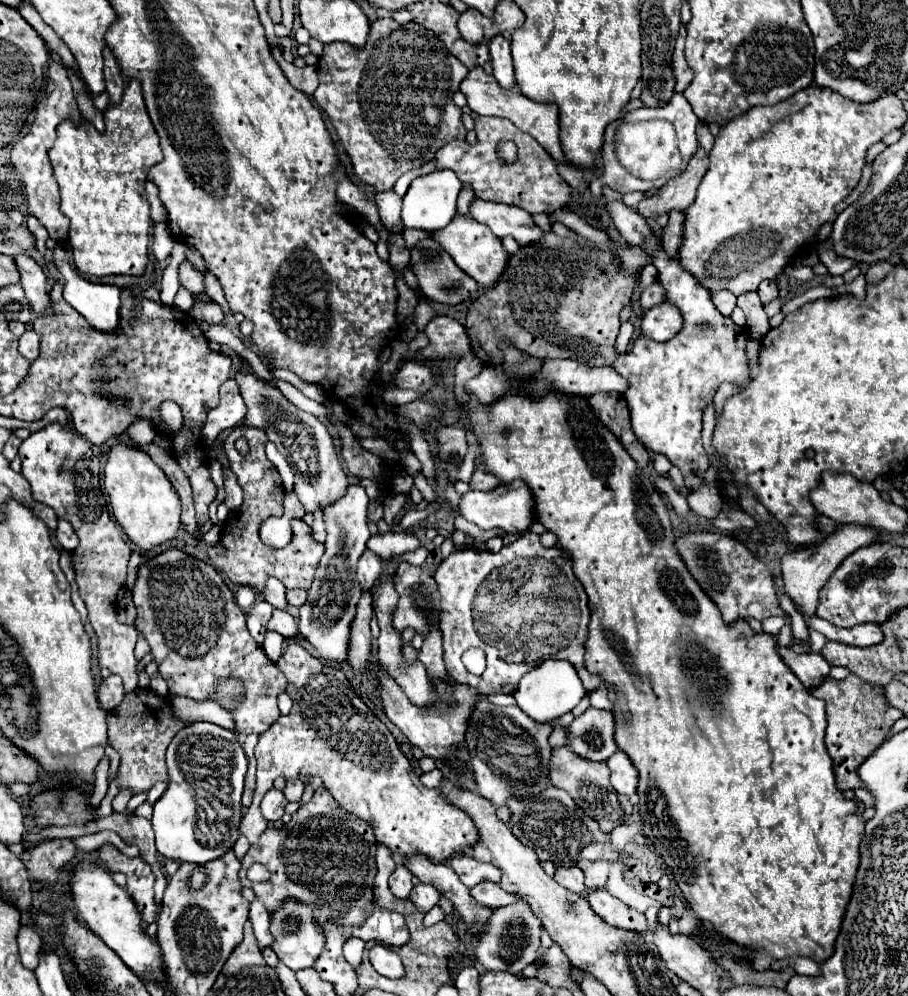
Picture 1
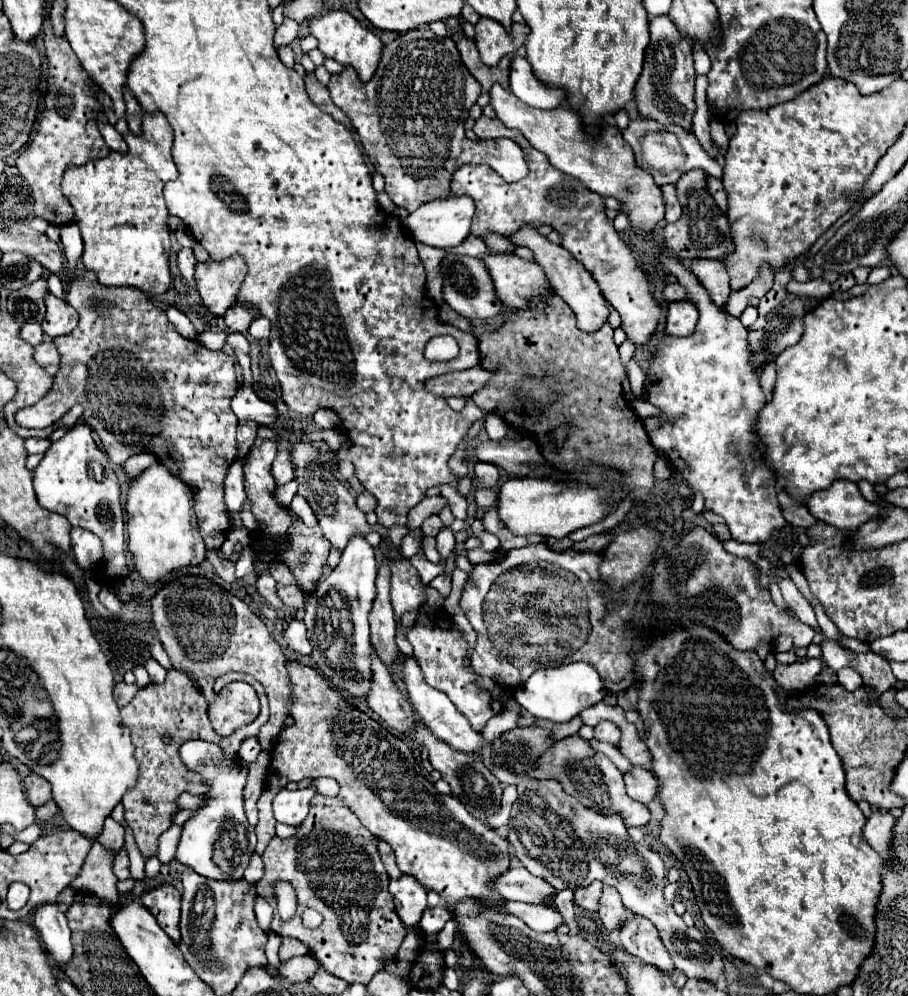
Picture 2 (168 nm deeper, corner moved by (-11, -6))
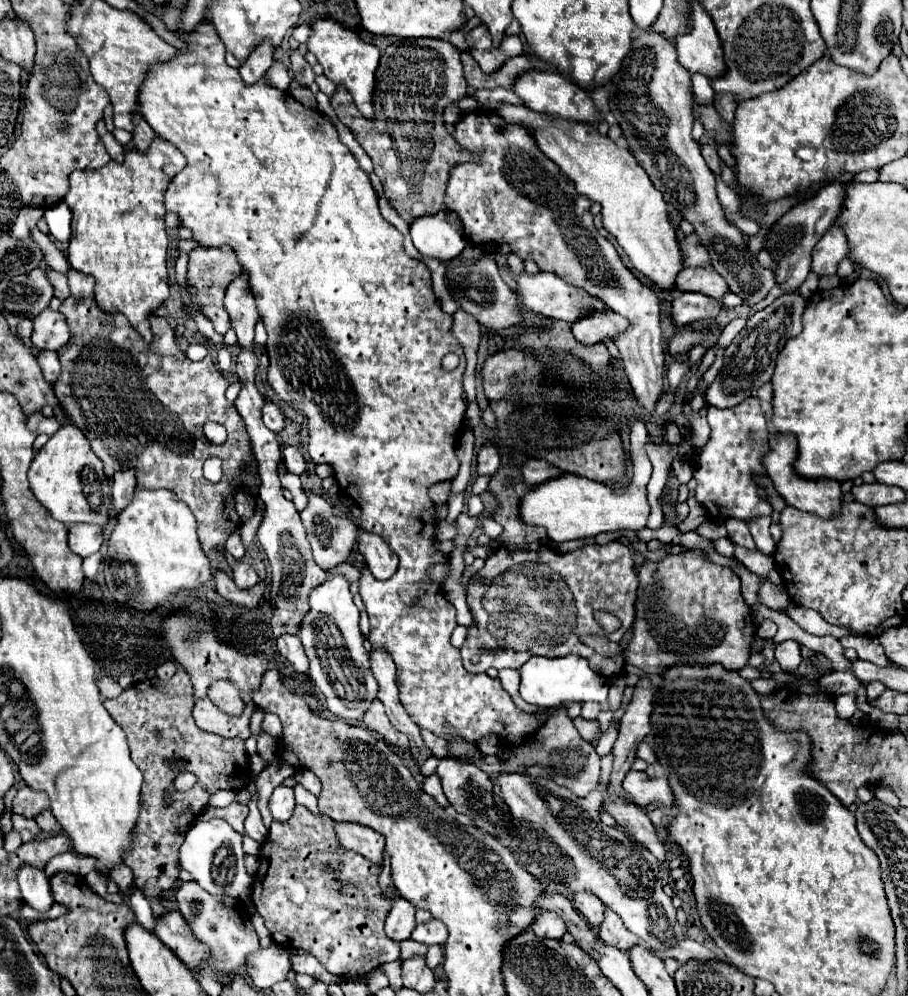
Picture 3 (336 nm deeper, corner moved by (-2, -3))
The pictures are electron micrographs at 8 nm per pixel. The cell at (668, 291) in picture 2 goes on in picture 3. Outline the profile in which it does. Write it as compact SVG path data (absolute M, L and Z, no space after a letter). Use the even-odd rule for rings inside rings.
M687 267L677 277L677 289L679 291L701 291L709 297L721 299L723 293L727 291L727 283L725 279L721 279L721 275L717 275L713 267L699 267L699 269Z

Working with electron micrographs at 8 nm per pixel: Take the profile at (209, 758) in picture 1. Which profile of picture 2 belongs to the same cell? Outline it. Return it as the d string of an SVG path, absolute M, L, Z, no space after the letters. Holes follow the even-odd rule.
M188 740L180 746L180 758L188 770L198 772L206 782L206 806L198 808L190 820L182 824L182 836L176 848L176 860L198 874L212 880L238 880L256 846L256 832L244 814L244 786L248 780L248 764L238 756L226 762L218 744L206 740Z

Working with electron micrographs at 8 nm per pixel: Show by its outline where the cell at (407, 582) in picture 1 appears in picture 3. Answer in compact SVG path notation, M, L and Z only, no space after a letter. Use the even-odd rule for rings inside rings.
M363 531L357 539L357 551L363 555L367 569L375 579L389 579L399 565L399 559L391 547L387 547L385 539L379 535Z

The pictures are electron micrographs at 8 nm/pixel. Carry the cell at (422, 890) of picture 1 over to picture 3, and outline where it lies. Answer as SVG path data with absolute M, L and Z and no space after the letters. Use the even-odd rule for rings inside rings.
M431 919L425 925L417 925L411 939L419 941L419 943L425 943L425 945L445 945L447 935L449 933L445 931L445 925L437 919Z

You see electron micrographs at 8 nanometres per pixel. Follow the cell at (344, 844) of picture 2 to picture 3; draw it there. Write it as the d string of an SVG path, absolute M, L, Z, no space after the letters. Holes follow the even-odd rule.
M297 805L289 821L273 821L269 829L269 835L259 853L259 869L255 873L251 899L277 945L311 953L333 975L361 979L379 965L399 959L399 943L391 941L383 931L391 903L381 891L379 873L381 865L371 863L359 853L345 851L337 843L333 819L325 815L315 817L303 805Z

